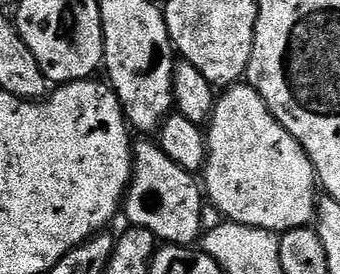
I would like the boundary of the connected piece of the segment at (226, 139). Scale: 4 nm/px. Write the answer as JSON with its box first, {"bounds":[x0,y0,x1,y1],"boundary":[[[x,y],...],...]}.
{"bounds":[203,84,319,236],"boundary":[[[234,84],[218,97],[213,117],[207,123],[207,153],[203,171],[203,194],[225,220],[251,228],[272,230],[280,236],[286,230],[304,230],[314,221],[319,197],[317,173],[303,148],[271,116],[265,101],[248,84]]]}

